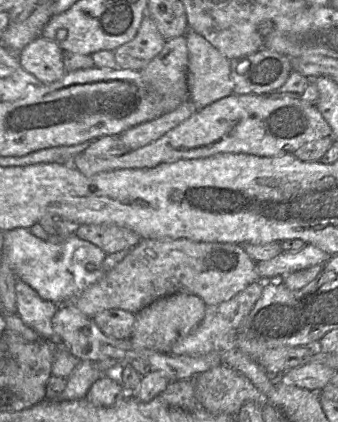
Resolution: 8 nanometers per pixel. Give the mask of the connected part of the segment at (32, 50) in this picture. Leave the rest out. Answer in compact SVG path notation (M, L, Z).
M39 36L18 54L22 68L42 84L61 80L67 73L63 64L63 50L54 40Z

